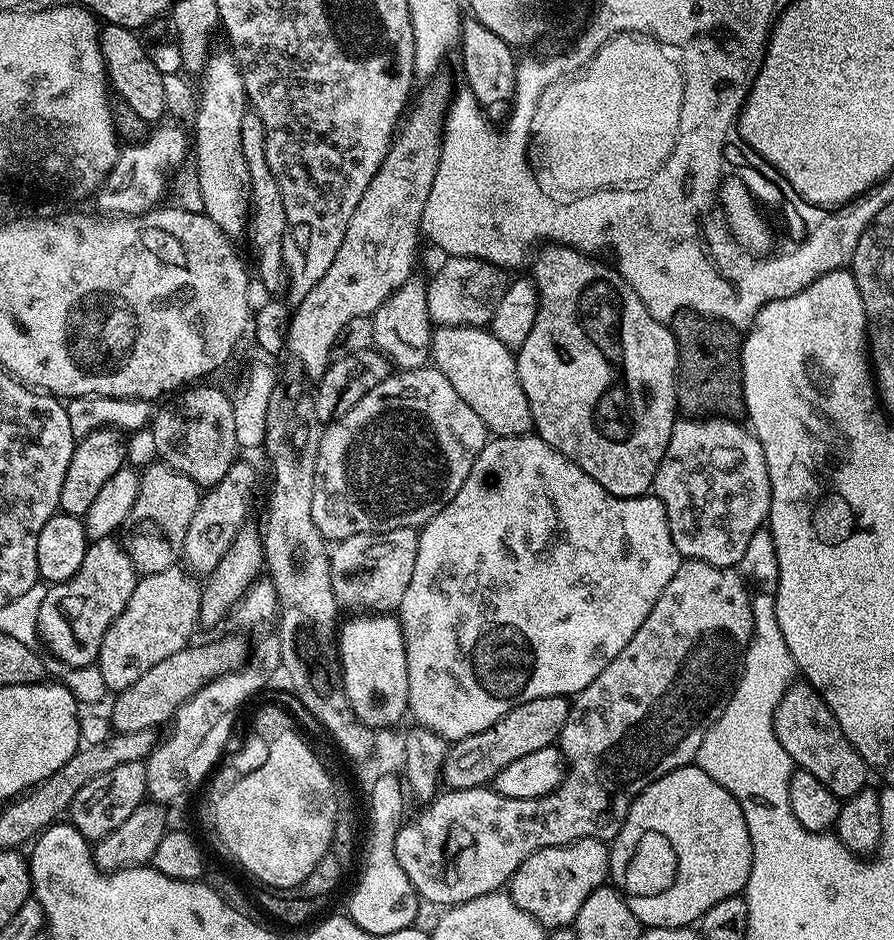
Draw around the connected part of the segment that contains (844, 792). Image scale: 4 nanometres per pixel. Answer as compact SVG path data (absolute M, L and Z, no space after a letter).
M794 682L782 694L782 702L778 702L778 710L774 710L774 734L778 742L782 742L782 750L790 754L796 768L804 768L826 790L830 790L838 797L847 798L858 794L868 783L870 769L858 750L842 734L842 726L834 718L830 706L807 682Z

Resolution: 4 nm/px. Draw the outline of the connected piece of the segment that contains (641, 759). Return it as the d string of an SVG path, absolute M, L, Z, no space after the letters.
M684 560L681 563L678 574L674 574L674 578L670 578L666 590L662 590L658 602L654 602L654 610L650 610L646 622L642 622L642 626L638 626L638 634L634 634L634 638L630 638L630 642L626 642L626 650L622 650L622 654L618 654L618 658L614 658L614 662L610 662L610 666L606 666L606 670L602 670L602 674L598 674L598 678L594 678L594 682L590 682L590 686L586 686L586 690L577 692L571 701L566 726L562 726L562 734L558 741L566 771L564 781L553 792L542 798L506 798L502 794L498 794L495 787L492 786L453 788L441 791L435 800L431 800L427 806L421 807L424 809L421 810L420 817L412 821L409 819L400 827L397 830L397 840L394 842L394 854L397 855L398 863L406 872L406 877L412 883L419 899L424 902L429 900L432 904L440 904L439 906L465 904L479 896L501 891L511 881L518 866L522 866L522 862L526 862L526 858L530 858L530 854L534 854L538 850L572 844L575 840L582 838L594 838L605 842L615 840L617 834L622 830L630 806L636 801L636 795L650 781L662 778L670 770L689 767L695 761L698 750L702 746L702 738L708 732L710 721L713 717L720 716L724 707L727 706L740 674L744 652L748 649L748 643L752 637L752 596L747 587L749 588L749 585L736 568L715 568L710 566L710 562L701 560Z

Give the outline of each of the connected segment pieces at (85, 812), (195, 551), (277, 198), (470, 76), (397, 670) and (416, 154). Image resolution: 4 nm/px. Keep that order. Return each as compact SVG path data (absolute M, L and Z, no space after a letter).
M145 761L122 762L122 766L114 766L98 778L86 782L82 790L72 800L70 822L79 830L85 841L95 842L106 834L118 830L134 810L138 810L146 800L146 785L144 783Z
M237 458L226 470L222 482L215 484L201 495L198 510L194 510L194 518L190 518L190 527L186 530L186 542L182 553L183 563L187 571L196 578L207 578L222 562L226 550L234 542L234 538L248 523L248 511L252 508L252 495L256 492L256 468L247 464L244 458Z
M251 110L245 112L242 118L242 155L246 158L246 170L250 176L250 219L248 222L248 231L246 240L252 243L252 256L256 259L256 270L254 272L260 275L260 284L268 294L280 294L286 288L286 273L284 263L282 262L282 238L284 231L288 228L286 222L286 206L282 206L282 190L278 190L278 182L274 182L274 174L270 174L270 166L266 166L266 130L262 126L262 118Z
M468 14L460 22L460 38L458 41L458 53L460 52L460 64L464 67L464 80L467 91L474 94L474 98L484 110L484 115L489 121L503 122L508 119L513 103L516 99L516 66L518 56L515 56L513 45L507 44L494 30L486 30L482 22L478 22L475 16Z
M356 614L353 620L348 620L339 625L338 628L338 651L340 654L340 675L344 677L344 689L346 690L346 698L354 714L362 723L373 730L381 730L380 728L388 728L391 724L399 722L408 712L408 671L406 670L406 650L404 649L404 635L400 629L400 621L392 614Z
M440 79L425 83L428 85L420 97L417 100L415 97L406 119L392 137L392 145L378 174L370 178L370 186L366 194L362 194L362 202L358 202L358 206L354 206L354 214L350 214L350 226L346 226L346 234L342 234L342 246L338 246L338 254L334 254L330 270L322 274L322 282L318 282L318 286L314 286L314 290L310 290L310 294L306 294L291 313L286 352L297 360L295 363L305 377L309 376L309 381L319 380L328 368L332 347L346 322L371 316L398 286L413 277L418 225L438 170L444 117L448 115L448 106L454 95L451 82Z

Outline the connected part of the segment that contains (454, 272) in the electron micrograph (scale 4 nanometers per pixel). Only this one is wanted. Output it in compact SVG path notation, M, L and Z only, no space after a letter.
M454 256L443 261L445 264L436 272L433 280L427 281L428 286L428 317L433 325L443 326L488 326L491 325L492 315L496 312L498 302L502 302L502 294L508 289L509 281L504 280L505 273L495 264L487 264L473 256Z

